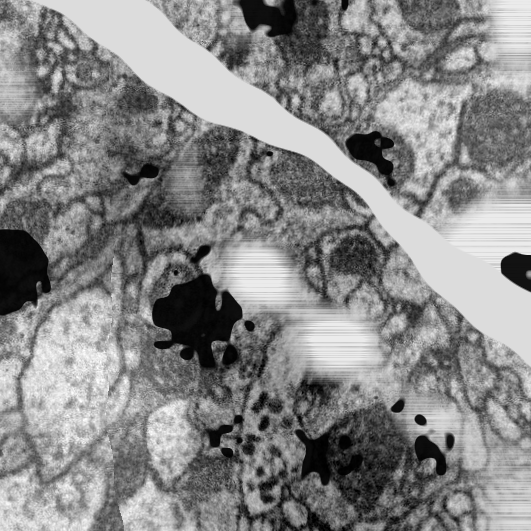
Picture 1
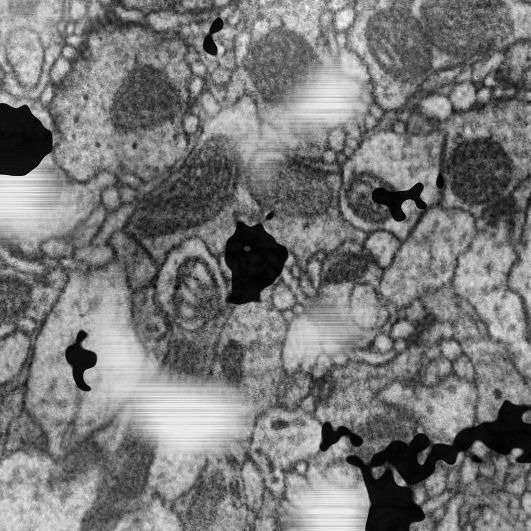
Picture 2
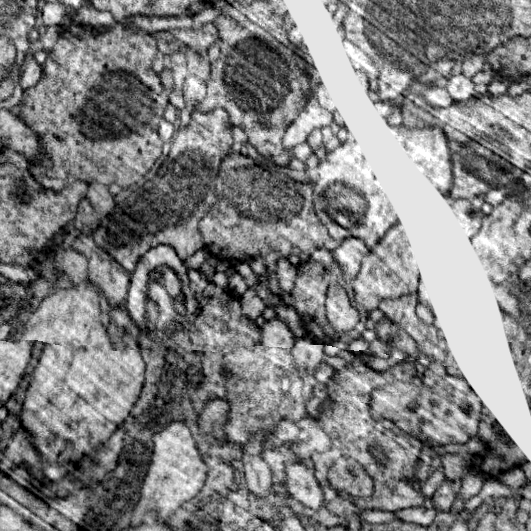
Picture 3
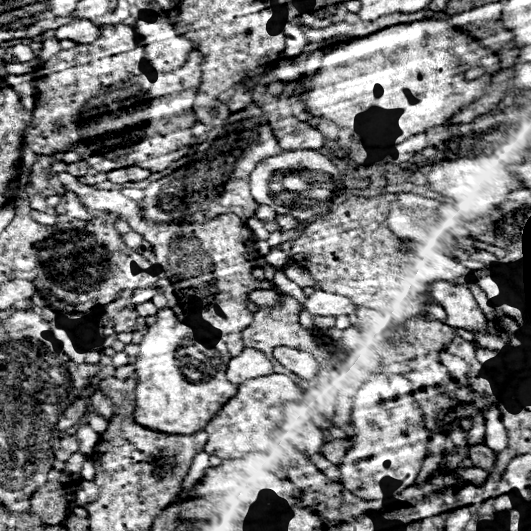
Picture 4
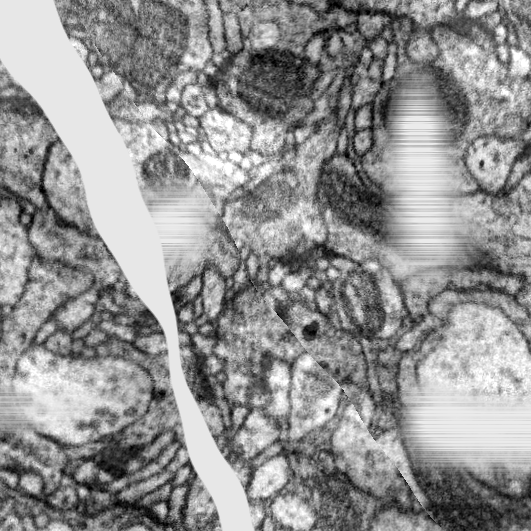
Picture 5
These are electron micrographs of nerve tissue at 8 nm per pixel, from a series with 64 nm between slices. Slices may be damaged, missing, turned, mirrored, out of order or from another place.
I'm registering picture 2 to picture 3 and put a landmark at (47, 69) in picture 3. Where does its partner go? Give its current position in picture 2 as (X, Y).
(74, 62)

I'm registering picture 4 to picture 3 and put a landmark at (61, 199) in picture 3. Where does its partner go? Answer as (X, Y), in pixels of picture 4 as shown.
(211, 73)

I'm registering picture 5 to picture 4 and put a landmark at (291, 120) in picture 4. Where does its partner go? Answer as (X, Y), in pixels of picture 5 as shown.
(433, 285)

